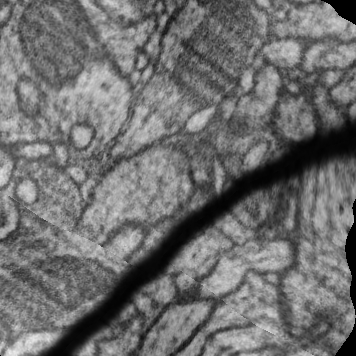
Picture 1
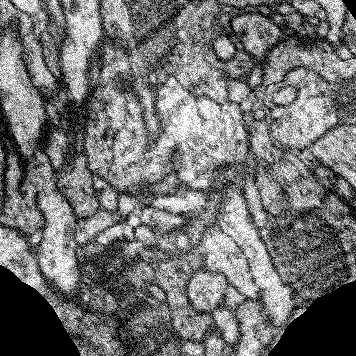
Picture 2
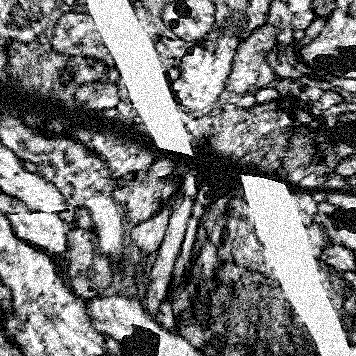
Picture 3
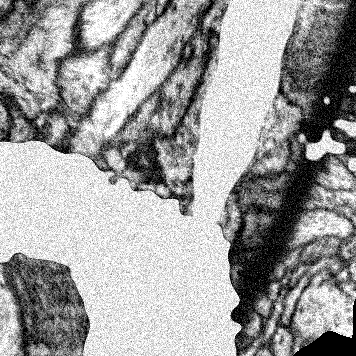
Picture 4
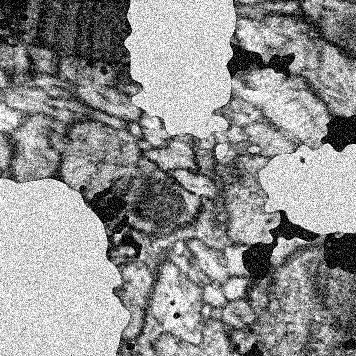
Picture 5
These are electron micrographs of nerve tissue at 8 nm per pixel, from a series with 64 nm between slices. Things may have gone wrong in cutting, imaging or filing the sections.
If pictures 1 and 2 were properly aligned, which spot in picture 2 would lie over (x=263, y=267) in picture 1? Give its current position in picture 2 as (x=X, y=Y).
(x=49, y=239)

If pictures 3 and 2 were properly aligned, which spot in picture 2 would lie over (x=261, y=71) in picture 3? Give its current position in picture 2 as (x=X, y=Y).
(x=342, y=156)

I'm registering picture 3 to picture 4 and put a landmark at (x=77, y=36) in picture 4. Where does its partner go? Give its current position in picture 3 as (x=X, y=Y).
(x=41, y=246)

